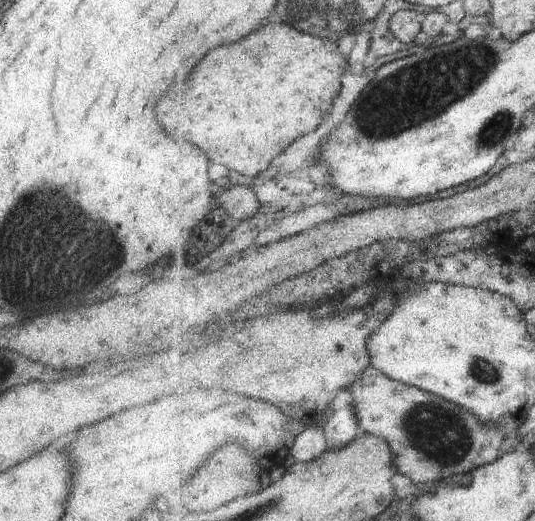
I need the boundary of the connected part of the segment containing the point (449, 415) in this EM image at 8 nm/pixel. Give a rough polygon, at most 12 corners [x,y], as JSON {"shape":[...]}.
{"shape":[[381,373],[349,385],[363,431],[432,485],[502,455],[506,433]]}

